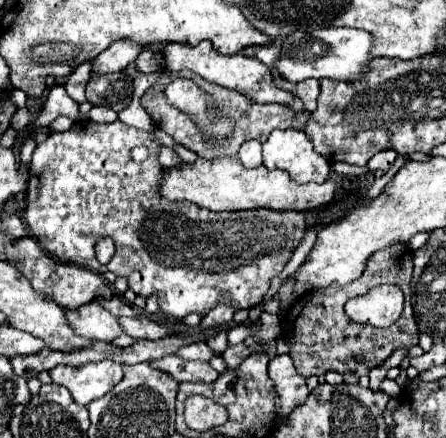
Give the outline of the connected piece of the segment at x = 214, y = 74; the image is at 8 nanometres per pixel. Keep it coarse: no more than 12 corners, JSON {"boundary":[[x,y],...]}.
{"boundary":[[170,43],[170,71],[190,69],[256,103],[290,105],[258,59],[218,53],[212,43]]}

